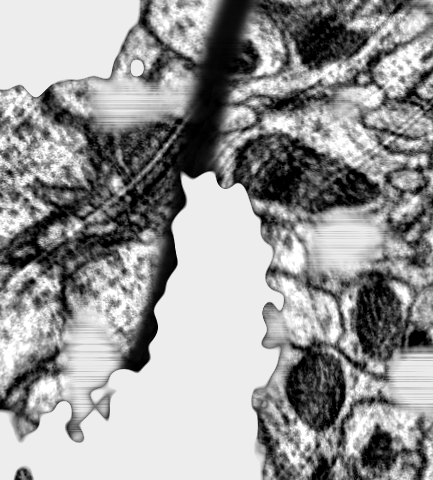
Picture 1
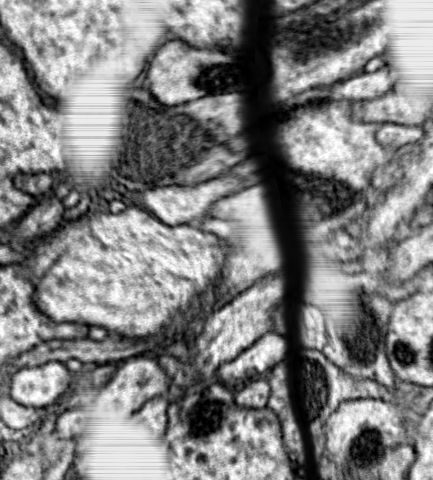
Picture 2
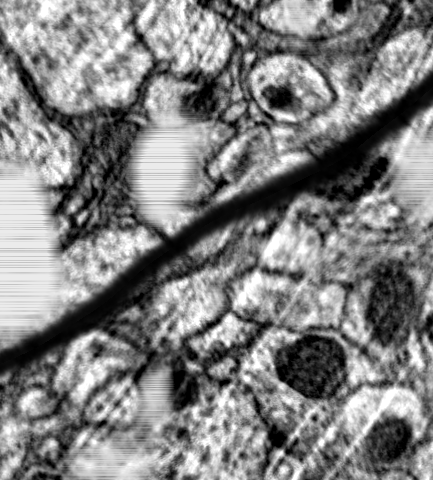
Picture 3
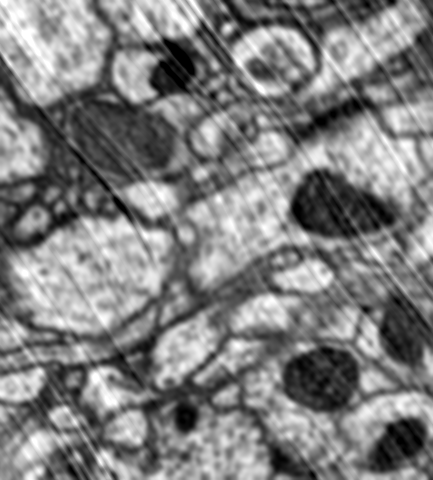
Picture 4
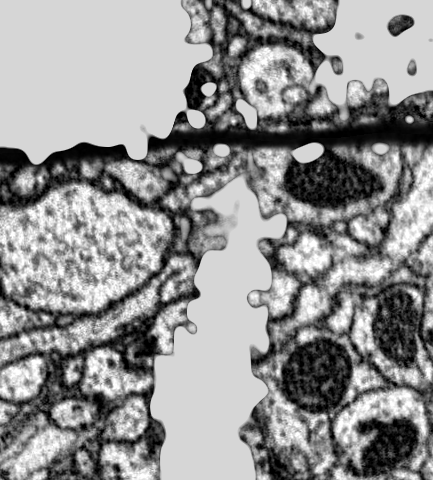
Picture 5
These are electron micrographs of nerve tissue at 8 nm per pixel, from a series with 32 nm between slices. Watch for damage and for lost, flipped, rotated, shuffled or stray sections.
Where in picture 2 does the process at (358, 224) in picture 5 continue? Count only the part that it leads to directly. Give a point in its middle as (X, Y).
(342, 246)

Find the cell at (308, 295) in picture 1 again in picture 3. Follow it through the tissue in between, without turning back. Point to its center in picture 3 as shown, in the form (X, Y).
(263, 300)

